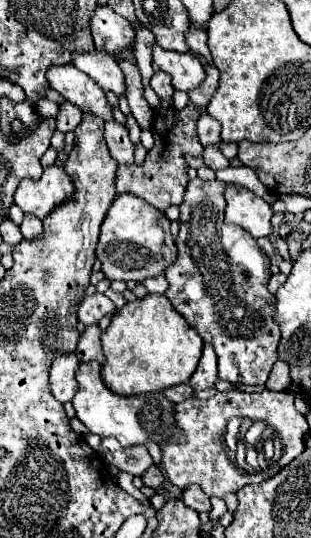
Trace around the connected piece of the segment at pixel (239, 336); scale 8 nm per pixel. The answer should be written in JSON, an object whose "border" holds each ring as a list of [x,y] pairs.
{"border":[[[200,177],[188,181],[184,201],[180,205],[180,233],[176,239],[178,257],[172,267],[164,273],[170,287],[166,297],[172,301],[174,309],[186,317],[188,323],[196,327],[204,343],[212,345],[218,355],[218,377],[230,383],[242,385],[262,385],[268,379],[272,365],[278,359],[280,345],[280,325],[274,321],[276,297],[266,289],[270,273],[270,259],[258,247],[256,239],[240,227],[224,223],[224,191],[228,183],[224,181],[202,181]]]}

